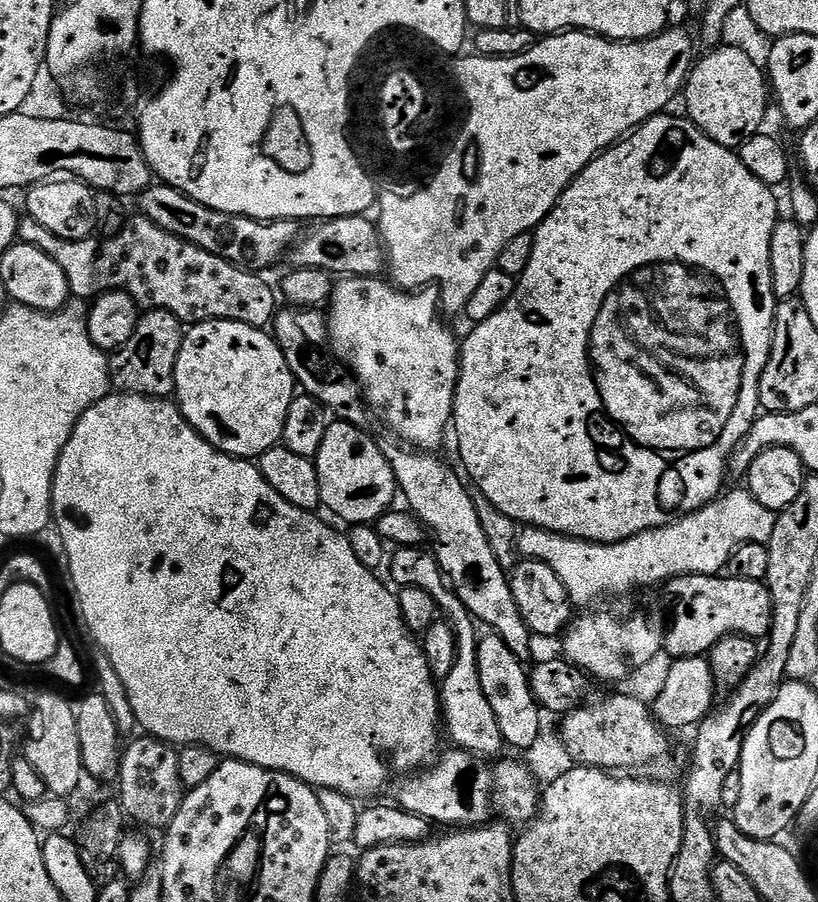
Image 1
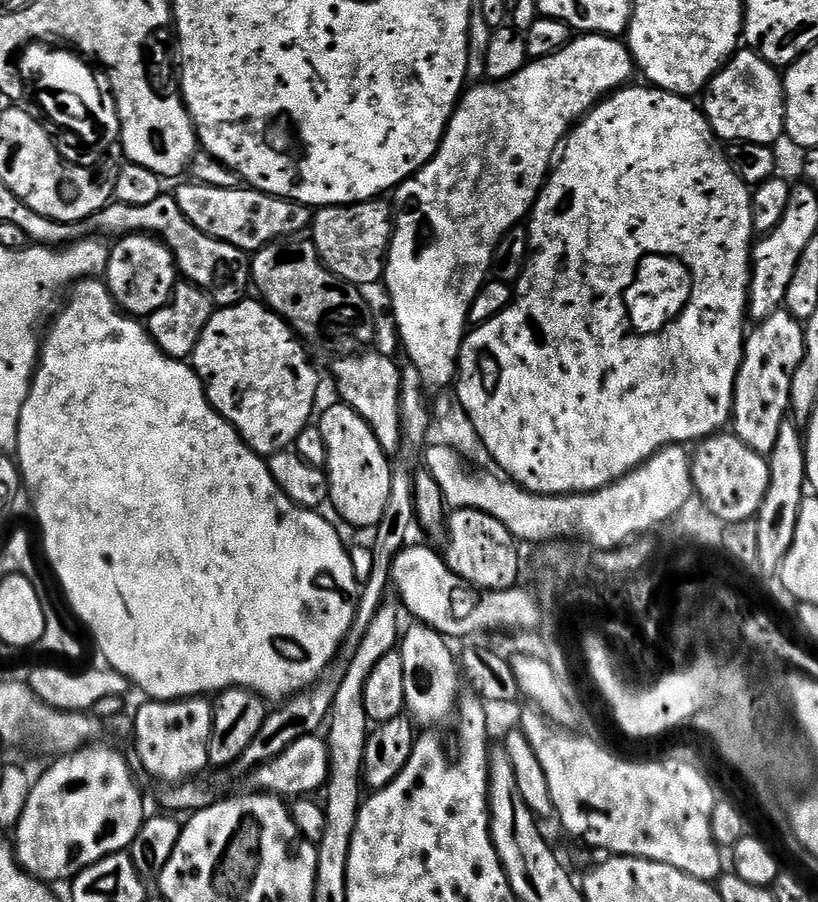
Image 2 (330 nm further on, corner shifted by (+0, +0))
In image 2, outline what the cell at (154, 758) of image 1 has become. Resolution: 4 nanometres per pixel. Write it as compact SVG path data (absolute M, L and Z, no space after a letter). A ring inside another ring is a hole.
M190 696L186 700L145 699L143 703L144 705L142 705L136 712L136 721L134 721L132 724L133 730L136 731L136 756L138 759L140 759L141 766L144 767L154 779L161 780L161 785L164 786L175 786L199 777L196 775L198 775L203 768L207 769L209 767L208 755L210 754L210 734L214 730L214 710L212 709L213 701L202 696Z

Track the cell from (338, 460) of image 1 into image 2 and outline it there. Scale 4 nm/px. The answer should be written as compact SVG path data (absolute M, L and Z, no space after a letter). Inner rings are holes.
M335 403L330 405L324 413L321 411L318 416L318 427L322 430L322 438L326 442L326 454L328 455L326 465L328 498L331 507L336 507L337 514L346 523L353 524L356 528L369 528L369 530L372 530L385 523L387 516L384 515L389 515L390 509L387 502L390 499L391 476L394 464L388 455L384 453L382 446L378 446L378 438L374 438L374 430L370 430L366 418L362 418L362 414L358 414L358 410L354 410L349 404Z

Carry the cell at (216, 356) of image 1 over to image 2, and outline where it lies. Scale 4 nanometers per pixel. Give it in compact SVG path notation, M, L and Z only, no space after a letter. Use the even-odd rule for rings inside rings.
M245 298L240 304L213 311L206 330L202 330L198 338L198 346L192 351L190 363L203 380L208 401L214 405L219 416L234 425L236 433L254 452L267 458L276 452L289 451L295 445L298 434L313 423L320 376L307 350L301 337L277 312L259 299Z

